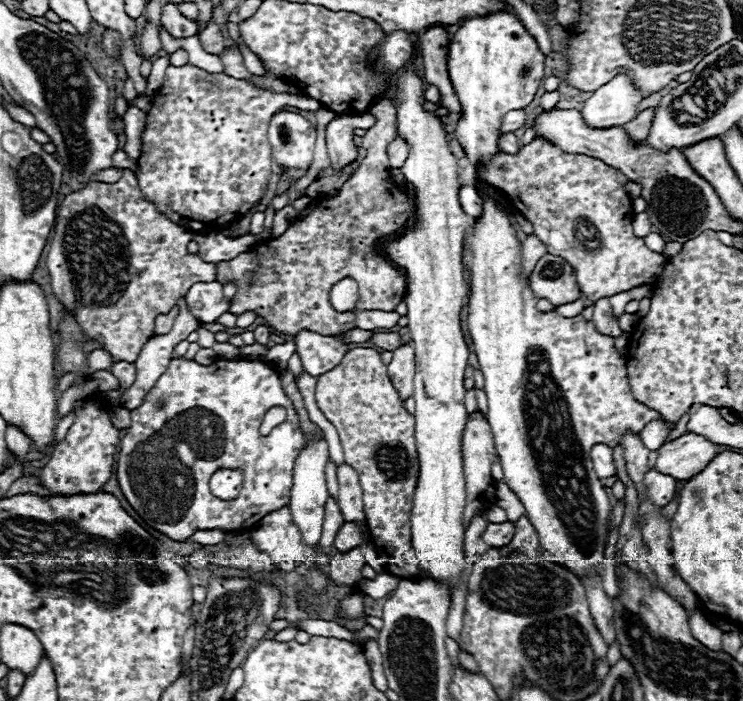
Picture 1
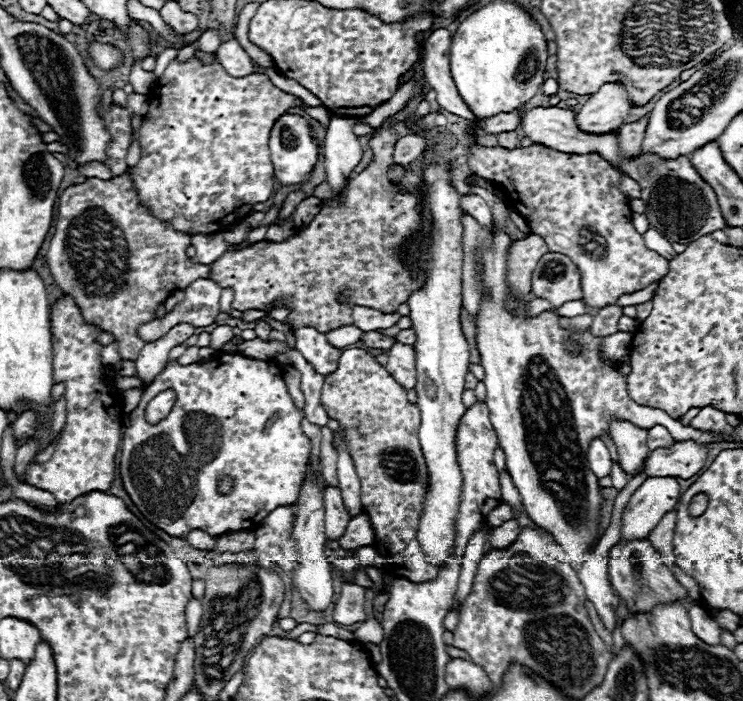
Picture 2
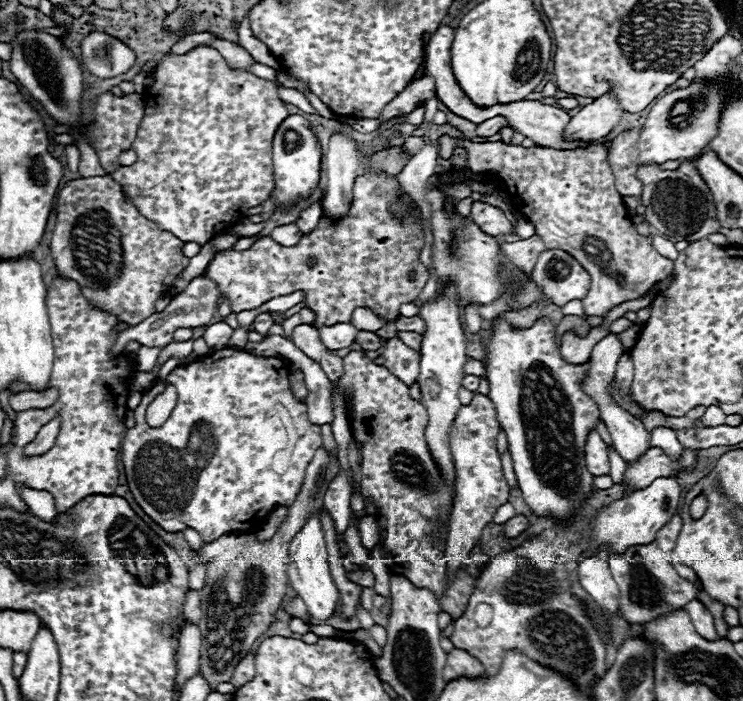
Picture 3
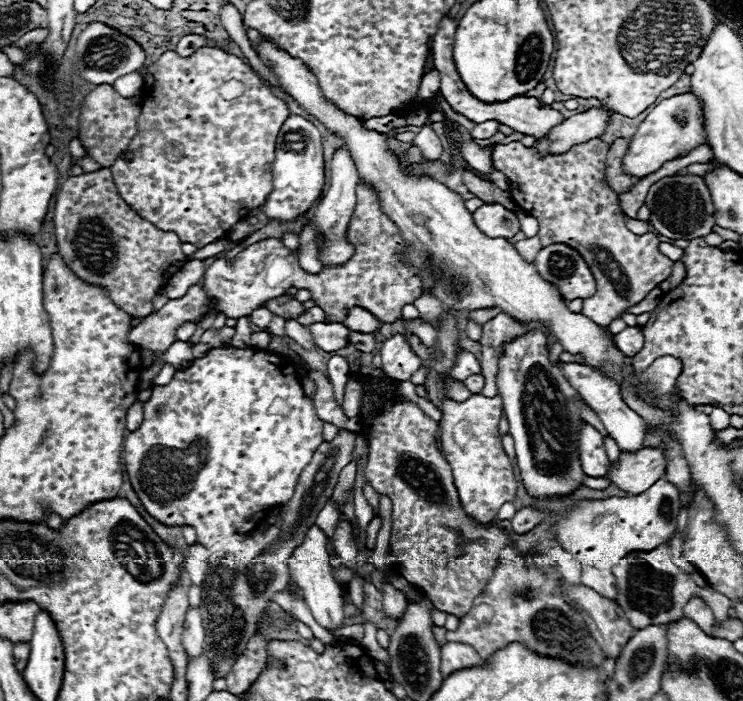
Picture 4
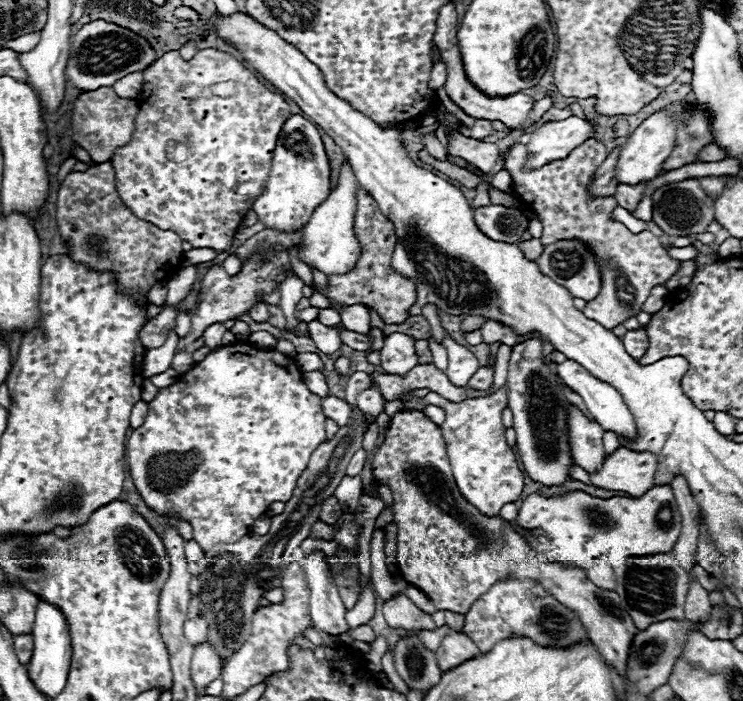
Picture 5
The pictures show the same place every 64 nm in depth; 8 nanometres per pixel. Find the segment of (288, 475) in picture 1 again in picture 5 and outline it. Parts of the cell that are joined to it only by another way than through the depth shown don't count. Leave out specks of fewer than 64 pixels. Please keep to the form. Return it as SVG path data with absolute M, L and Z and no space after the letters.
M234 342L230 346L220 346L220 348L212 350L204 360L196 362L186 374L178 376L178 380L174 384L158 390L156 398L152 402L148 402L148 416L146 416L144 424L140 428L132 430L130 436L126 438L126 462L130 468L130 476L136 484L136 490L144 498L146 506L160 516L168 516L168 518L174 516L180 520L188 520L194 528L194 540L204 550L212 550L212 546L216 546L218 542L234 542L234 540L246 536L252 530L256 518L260 518L272 502L288 502L292 498L296 480L306 470L312 452L322 442L326 442L324 420L326 420L326 416L322 414L320 398L316 394L308 392L306 384L302 382L302 372L296 366L292 356L280 354L276 350L260 350L248 342Z

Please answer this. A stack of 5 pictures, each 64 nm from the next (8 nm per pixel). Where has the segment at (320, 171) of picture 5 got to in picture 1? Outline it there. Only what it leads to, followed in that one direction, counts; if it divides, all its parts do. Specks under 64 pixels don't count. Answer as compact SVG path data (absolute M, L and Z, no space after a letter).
M276 112L270 120L268 138L272 146L272 158L276 164L306 170L312 164L316 130L314 126L294 112Z

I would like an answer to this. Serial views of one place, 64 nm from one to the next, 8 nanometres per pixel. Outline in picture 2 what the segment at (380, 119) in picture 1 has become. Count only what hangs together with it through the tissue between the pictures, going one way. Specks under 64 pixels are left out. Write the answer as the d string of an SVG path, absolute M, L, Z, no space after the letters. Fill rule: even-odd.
M392 116L382 122L380 128L376 128L370 138L368 146L372 150L372 162L354 176L348 186L344 188L342 196L332 202L322 202L320 212L310 220L310 224L296 230L294 236L290 236L284 242L256 242L240 252L228 252L220 260L216 260L212 266L210 278L216 280L222 288L234 290L234 302L232 310L264 310L272 312L272 302L282 300L282 308L288 308L290 314L286 316L284 324L290 324L292 330L310 326L318 332L330 332L342 326L352 326L352 306L366 306L380 310L384 314L396 312L400 304L404 304L410 296L410 292L416 288L408 264L402 262L400 246L404 240L408 242L414 232L420 230L420 208L418 200L410 196L408 192L400 190L394 182L388 180L388 166L392 164L392 146L396 142L396 130L390 124ZM340 286L352 288L352 304L338 304L336 296L340 292Z

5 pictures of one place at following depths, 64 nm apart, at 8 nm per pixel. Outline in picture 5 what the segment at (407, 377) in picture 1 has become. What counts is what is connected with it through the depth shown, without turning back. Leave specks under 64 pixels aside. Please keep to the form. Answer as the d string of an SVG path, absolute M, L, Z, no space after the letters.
M394 332L384 338L380 356L382 356L382 370L386 374L406 376L414 366L418 366L414 338L400 332Z

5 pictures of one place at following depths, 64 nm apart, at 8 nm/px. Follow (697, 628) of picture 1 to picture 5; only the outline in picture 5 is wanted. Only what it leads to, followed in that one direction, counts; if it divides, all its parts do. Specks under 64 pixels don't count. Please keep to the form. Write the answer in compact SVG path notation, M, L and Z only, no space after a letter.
M690 580L690 590L686 596L686 604L684 604L684 618L704 624L704 620L708 620L710 612L712 612L712 608L710 608L706 590L696 580Z

